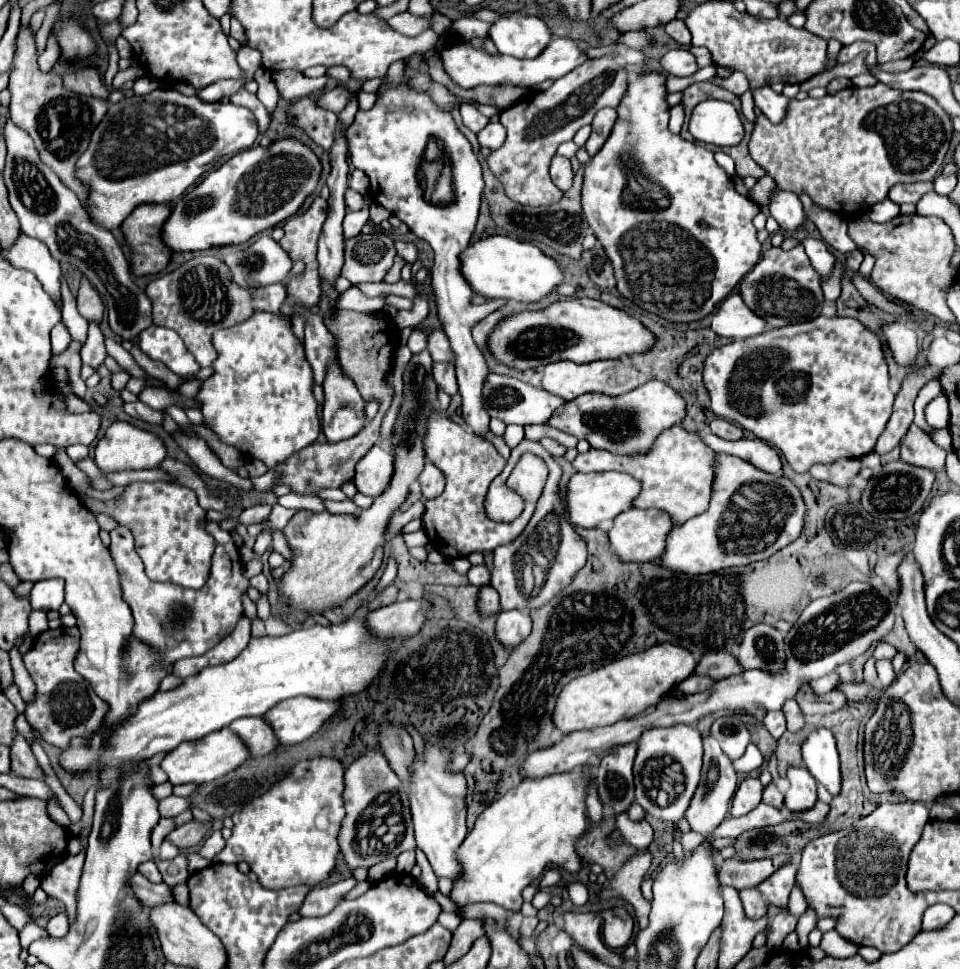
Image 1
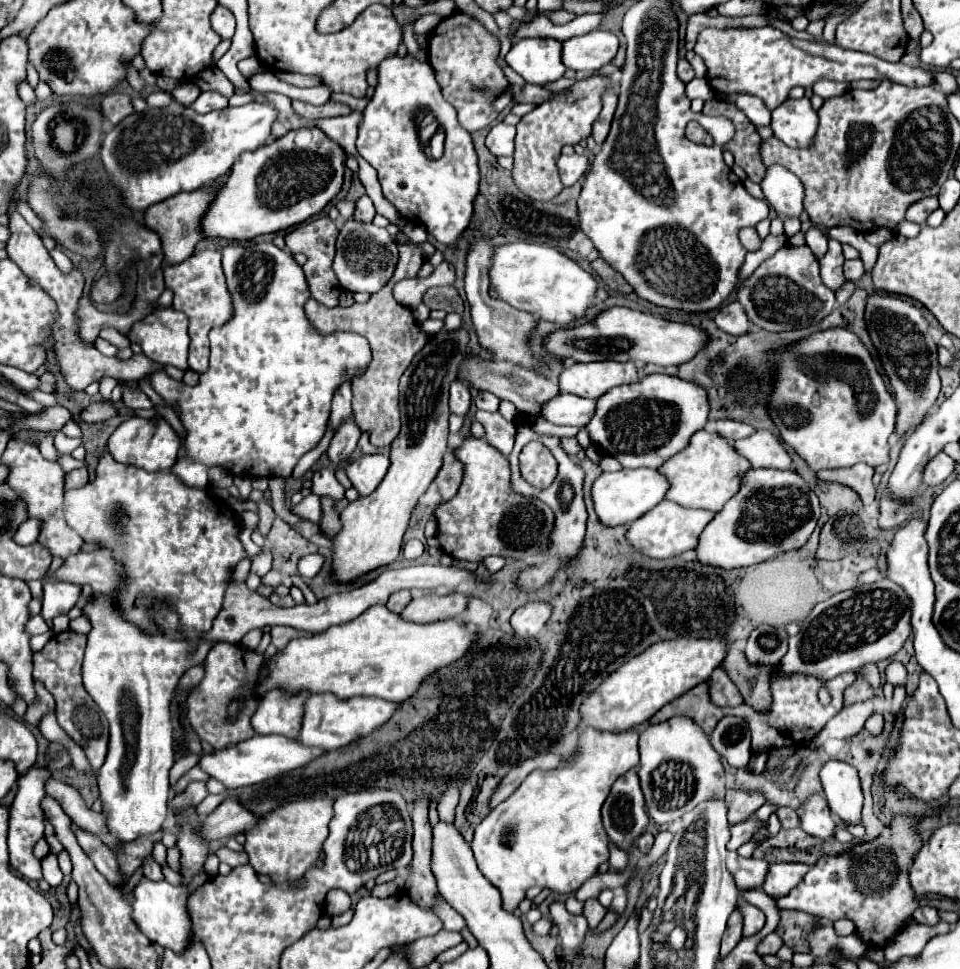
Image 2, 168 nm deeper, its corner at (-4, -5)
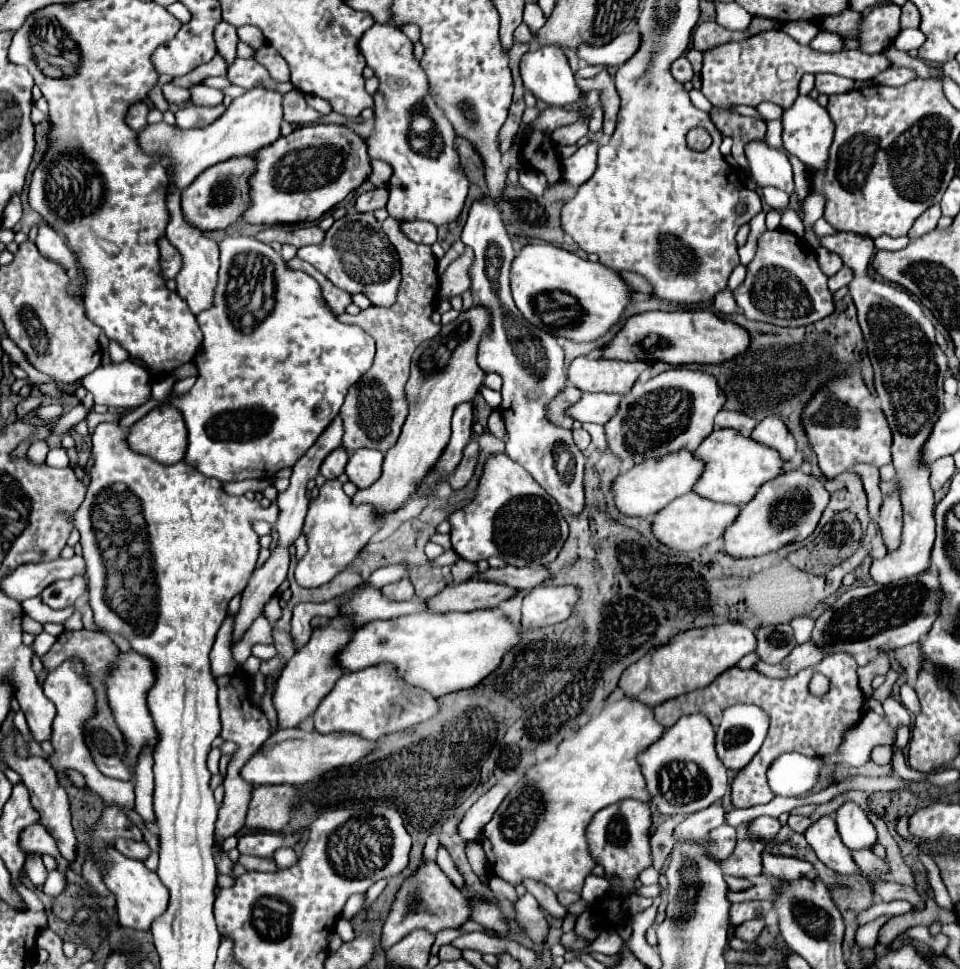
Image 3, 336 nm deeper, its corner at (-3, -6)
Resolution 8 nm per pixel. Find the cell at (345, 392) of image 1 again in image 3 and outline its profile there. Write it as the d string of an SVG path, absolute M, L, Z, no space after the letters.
M338 447L336 451L332 451L332 453L324 459L324 463L322 463L322 467L320 467L320 475L322 475L324 479L340 477L340 475L344 473L346 463L348 463L348 453L346 453L342 447Z

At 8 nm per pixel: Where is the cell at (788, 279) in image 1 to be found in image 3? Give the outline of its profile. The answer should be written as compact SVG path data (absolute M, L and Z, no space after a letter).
M766 229L758 239L754 259L746 265L746 279L734 291L742 313L752 321L764 321L778 327L800 327L816 323L834 311L828 277L818 269L816 251L804 237L788 229Z

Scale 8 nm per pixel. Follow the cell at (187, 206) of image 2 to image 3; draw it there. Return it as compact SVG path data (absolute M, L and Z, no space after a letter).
M252 155L232 157L200 173L200 177L182 191L182 211L186 221L202 231L226 229L228 225L236 223L242 217L242 213L250 207L250 177L254 173L256 173L256 159Z

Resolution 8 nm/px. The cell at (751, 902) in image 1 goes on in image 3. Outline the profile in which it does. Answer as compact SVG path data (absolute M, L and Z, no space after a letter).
M752 919L752 921L746 921L746 923L738 925L738 927L734 929L734 937L742 939L742 941L746 941L746 943L752 943L752 941L760 935L762 929L764 929L764 921L762 921L762 919Z

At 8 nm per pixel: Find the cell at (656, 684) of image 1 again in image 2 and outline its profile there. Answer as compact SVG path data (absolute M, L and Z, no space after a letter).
M667 640L649 646L641 656L625 662L581 702L581 724L595 730L625 732L647 722L661 706L669 704L689 688L705 682L725 658L725 640Z

